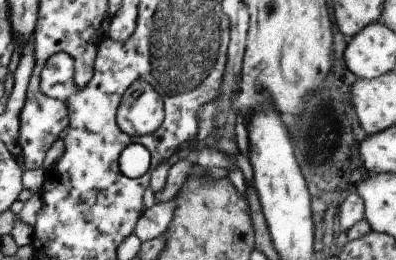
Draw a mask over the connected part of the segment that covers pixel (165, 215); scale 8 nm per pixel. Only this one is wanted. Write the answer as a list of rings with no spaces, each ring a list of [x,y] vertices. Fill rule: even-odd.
[[[175,200],[146,208],[143,217],[138,221],[135,233],[142,242],[162,236],[162,232],[168,230],[176,212],[177,202]]]

